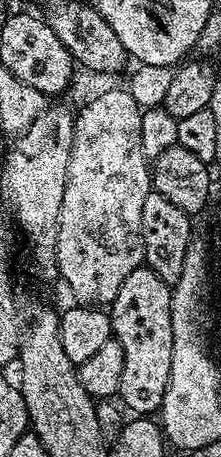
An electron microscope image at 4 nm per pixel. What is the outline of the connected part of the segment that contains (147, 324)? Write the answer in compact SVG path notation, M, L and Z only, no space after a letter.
M145 264L125 276L125 284L109 304L111 333L120 342L124 368L117 398L132 415L151 416L162 411L165 388L169 388L169 370L173 368L173 316L171 286L153 268Z

